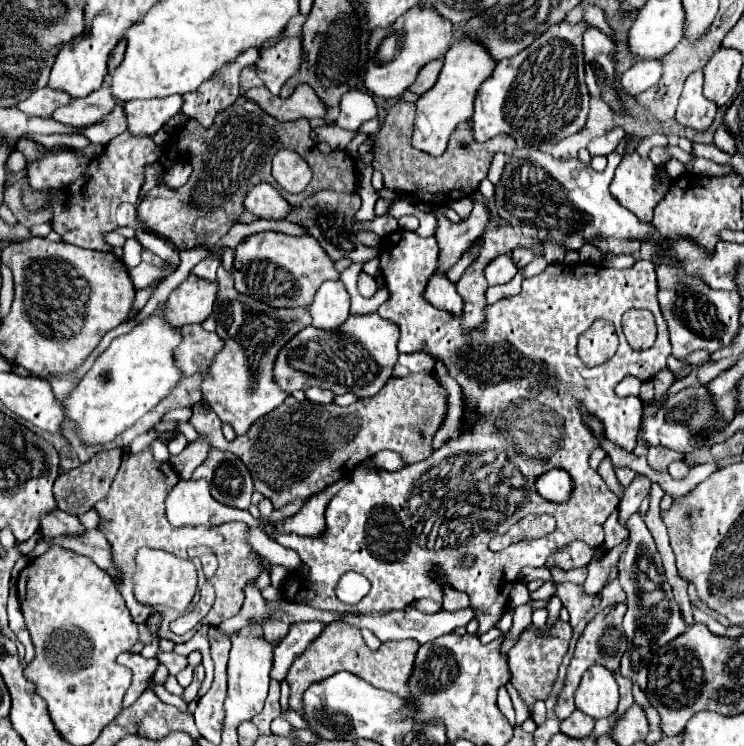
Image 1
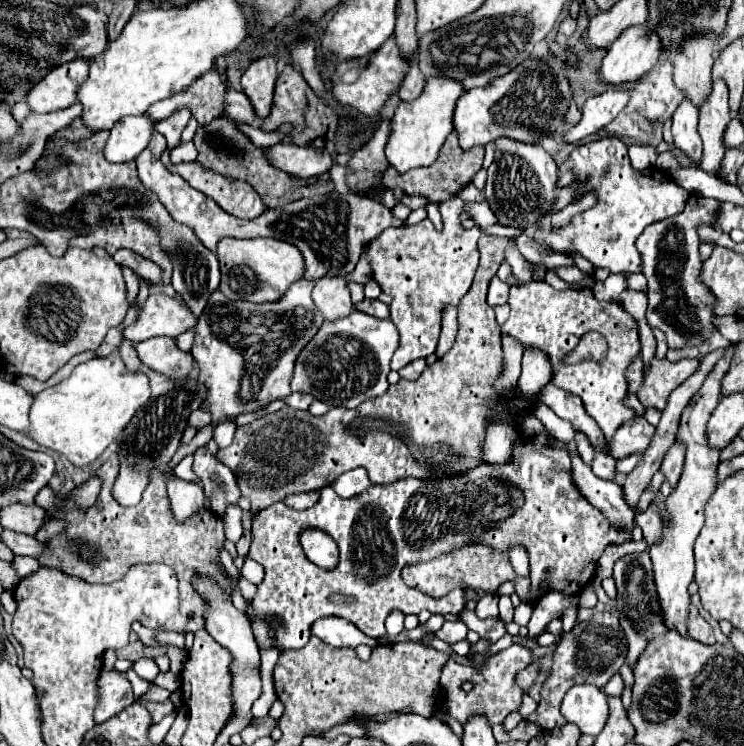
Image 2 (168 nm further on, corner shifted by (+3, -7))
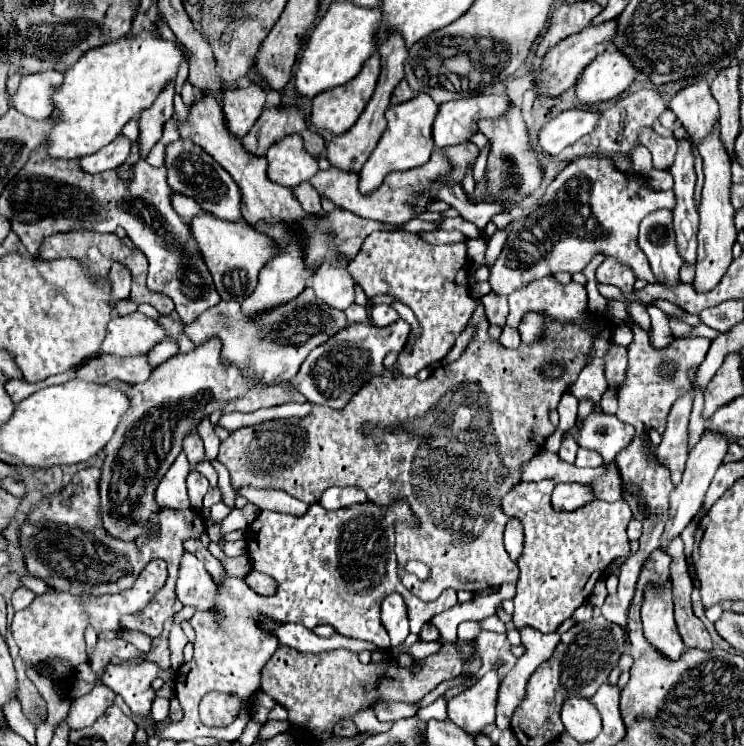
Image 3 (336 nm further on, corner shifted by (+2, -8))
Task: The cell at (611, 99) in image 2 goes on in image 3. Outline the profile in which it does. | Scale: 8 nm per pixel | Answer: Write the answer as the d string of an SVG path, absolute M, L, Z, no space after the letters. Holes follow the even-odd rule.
M586 108L566 110L560 116L552 118L538 132L538 148L548 156L560 154L566 146L574 144L582 136L594 130L598 124L598 112L588 112Z

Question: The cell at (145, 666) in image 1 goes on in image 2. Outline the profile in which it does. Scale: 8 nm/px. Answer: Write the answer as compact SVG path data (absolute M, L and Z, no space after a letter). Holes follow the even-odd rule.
M103 671L99 675L99 705L95 709L95 723L105 723L131 703L135 703L135 695L131 683L125 673L119 671Z

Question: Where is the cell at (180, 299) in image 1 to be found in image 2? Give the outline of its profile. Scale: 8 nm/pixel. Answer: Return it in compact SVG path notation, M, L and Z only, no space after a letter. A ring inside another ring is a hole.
M155 293L147 297L137 321L131 327L127 327L123 335L125 339L131 339L135 343L157 335L177 337L193 329L195 321L197 317L191 315L191 311L187 311L187 303L183 303L179 295L171 297L167 293Z

